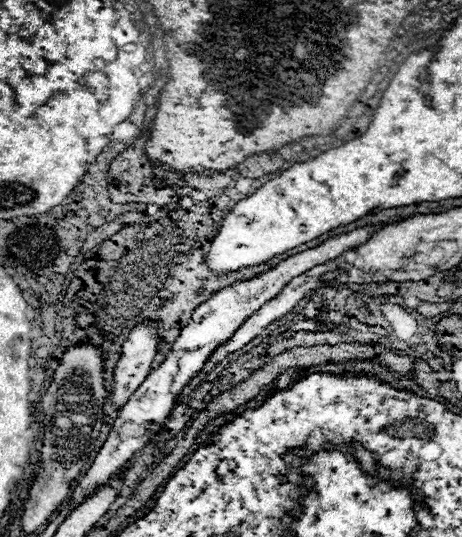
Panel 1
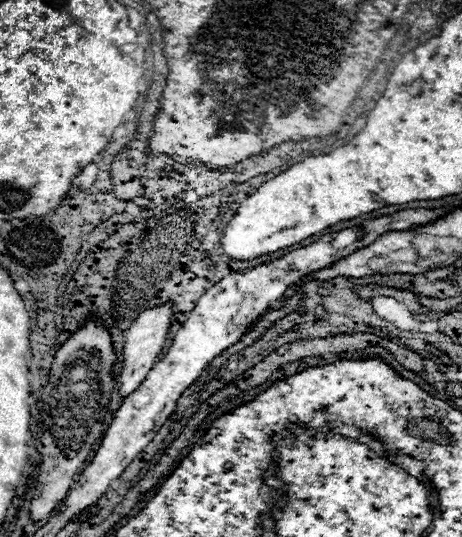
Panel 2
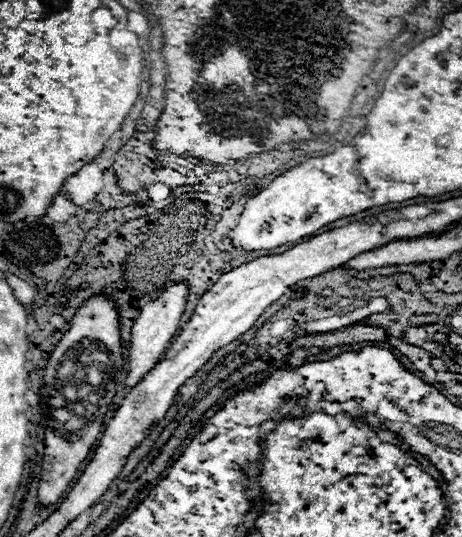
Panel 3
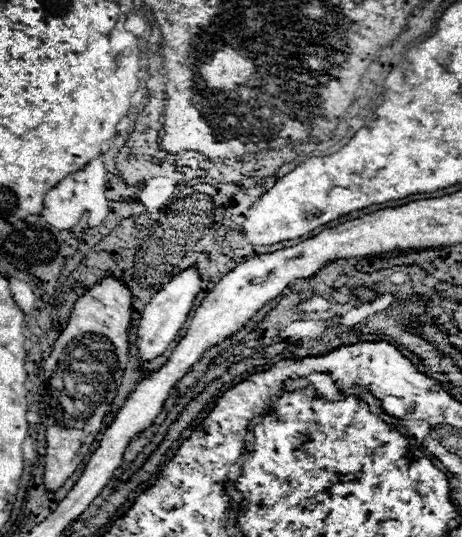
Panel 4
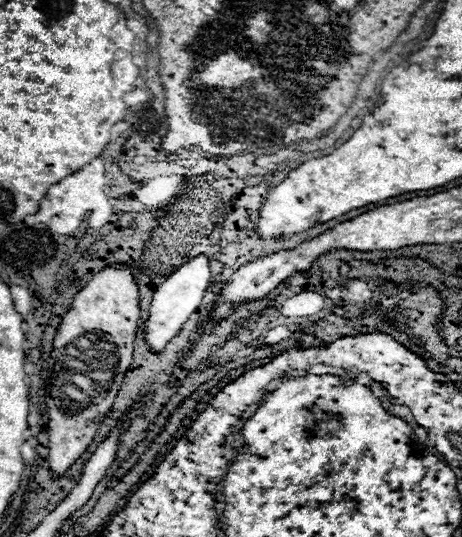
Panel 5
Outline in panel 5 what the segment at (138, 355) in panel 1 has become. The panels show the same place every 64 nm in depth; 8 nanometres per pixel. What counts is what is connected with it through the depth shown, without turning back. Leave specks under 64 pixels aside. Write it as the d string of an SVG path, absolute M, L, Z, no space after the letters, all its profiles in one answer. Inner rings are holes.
M198 256L188 264L180 266L174 274L168 276L166 282L160 284L160 288L154 292L154 298L148 308L148 320L144 324L144 340L150 346L150 350L154 352L164 350L164 346L180 332L182 324L190 318L190 314L198 310L208 286L210 286L210 268L204 256Z

